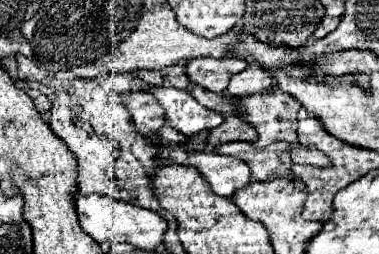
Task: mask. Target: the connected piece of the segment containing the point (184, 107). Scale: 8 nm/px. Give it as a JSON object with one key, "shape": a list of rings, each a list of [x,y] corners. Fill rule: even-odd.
{"shape":[[[147,83],[141,89],[151,91],[157,97],[161,107],[165,109],[165,117],[171,121],[171,127],[183,135],[195,135],[205,129],[215,129],[225,121],[221,113],[199,105],[189,91],[153,87]]]}

